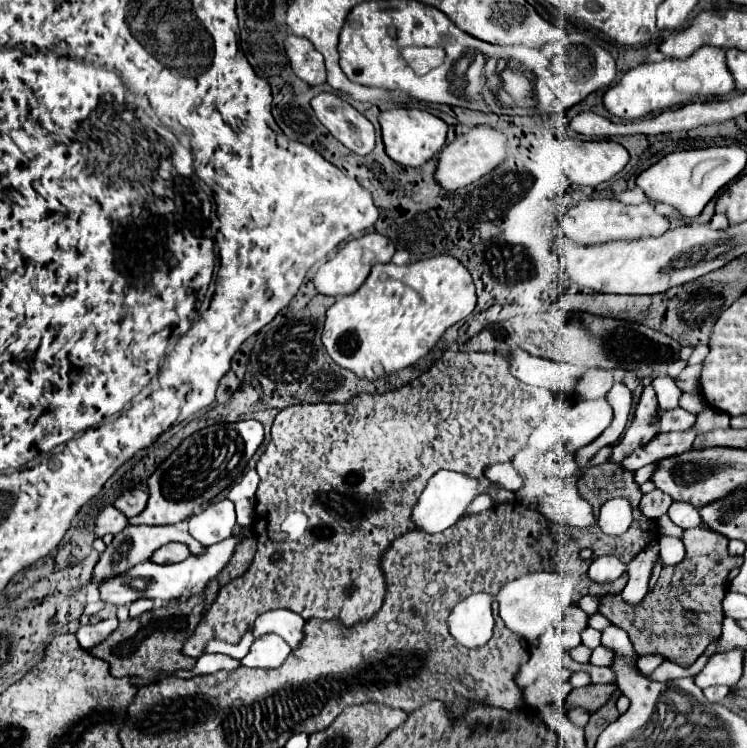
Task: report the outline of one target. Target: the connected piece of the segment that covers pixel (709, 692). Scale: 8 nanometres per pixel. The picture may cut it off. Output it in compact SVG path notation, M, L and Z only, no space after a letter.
M717 685L717 687L707 687L703 689L703 695L707 697L709 703L719 703L725 699L725 695L729 695L731 689L729 687L723 687L723 685Z

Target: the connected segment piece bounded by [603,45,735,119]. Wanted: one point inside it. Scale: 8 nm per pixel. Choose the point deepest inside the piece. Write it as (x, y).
(659, 86)

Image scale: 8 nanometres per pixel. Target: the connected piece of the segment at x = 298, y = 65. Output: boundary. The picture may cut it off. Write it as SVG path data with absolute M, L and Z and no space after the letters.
M289 35L285 39L285 51L291 61L291 67L299 79L309 85L323 85L327 79L323 55L303 37Z

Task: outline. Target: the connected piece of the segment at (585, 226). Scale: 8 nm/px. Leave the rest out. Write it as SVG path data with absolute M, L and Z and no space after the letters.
M593 199L583 201L577 207L569 209L563 219L563 233L579 245L599 245L599 243L611 243L611 241L633 241L633 239L645 239L645 237L657 237L663 235L669 229L669 221L655 213L655 207L645 201L641 205L623 205L611 199Z

